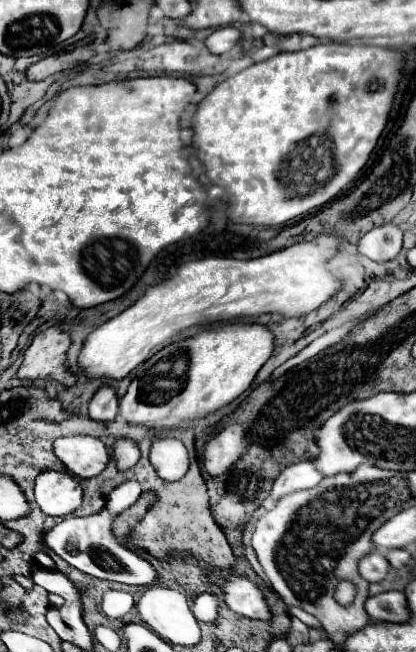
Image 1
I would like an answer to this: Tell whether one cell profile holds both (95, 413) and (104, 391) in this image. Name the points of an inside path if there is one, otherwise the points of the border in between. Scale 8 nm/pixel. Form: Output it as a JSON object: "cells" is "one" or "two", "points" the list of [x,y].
{"cells":"one","points":[[94,402]]}

